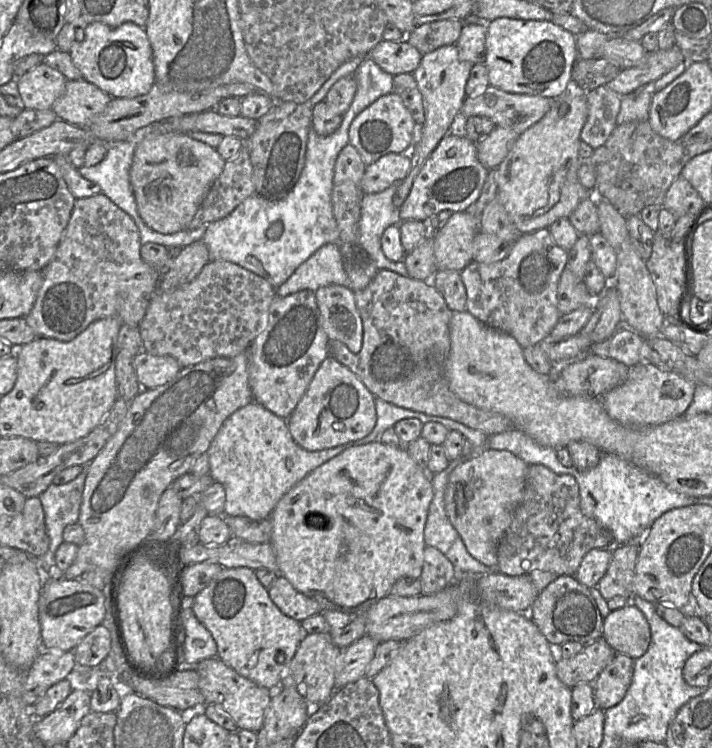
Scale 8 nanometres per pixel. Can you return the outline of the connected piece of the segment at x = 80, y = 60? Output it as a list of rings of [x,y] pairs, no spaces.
[[[92,22],[84,30],[84,39],[74,42],[69,55],[82,78],[95,85],[112,98],[133,98],[148,93],[155,83],[152,49],[144,28],[132,22],[110,27],[101,22]]]

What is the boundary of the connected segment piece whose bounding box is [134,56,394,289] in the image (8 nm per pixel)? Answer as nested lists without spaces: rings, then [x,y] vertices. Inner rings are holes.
[[[370,56],[363,59],[353,76],[357,82],[357,91],[342,117],[341,125],[328,136],[321,136],[314,128],[310,128],[304,168],[297,183],[284,199],[269,201],[259,195],[252,195],[228,216],[185,233],[179,231],[161,234],[146,224],[134,221],[141,244],[157,243],[167,248],[183,248],[202,240],[211,260],[224,260],[241,266],[264,278],[277,289],[317,249],[327,243],[337,243],[339,229],[331,201],[337,157],[349,143],[349,128],[355,117],[379,97],[393,92],[394,76],[384,71]]]

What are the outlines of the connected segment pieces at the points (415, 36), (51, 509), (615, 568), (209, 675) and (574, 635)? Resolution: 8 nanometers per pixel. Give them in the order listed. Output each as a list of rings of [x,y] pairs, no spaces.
[[[444,19],[416,26],[406,35],[406,40],[422,54],[434,51],[441,46],[456,44],[463,20]]]
[[[75,465],[75,466],[83,466],[83,470],[74,480],[63,485],[50,484],[48,488],[38,496],[41,502],[41,505],[43,507],[46,531],[47,531],[49,541],[50,541],[48,551],[42,557],[34,558],[35,563],[38,563],[37,570],[39,574],[42,575],[42,586],[45,583],[45,579],[53,579],[53,576],[49,576],[49,570],[51,569],[51,567],[56,566],[55,565],[55,553],[56,553],[57,548],[64,542],[63,541],[64,528],[67,525],[78,523],[84,483],[85,483],[85,479],[87,476],[87,465]]]
[[[638,542],[612,548],[608,569],[596,585],[605,600],[617,596],[630,599],[633,596],[633,578],[639,550]]]
[[[218,657],[202,660],[196,666],[183,666],[183,667],[194,667],[196,672],[199,674],[198,687],[202,695],[204,696],[205,704],[216,704],[219,705],[226,711],[236,724],[237,729],[245,729],[250,731],[258,732],[263,726],[264,716],[267,708],[271,702],[273,692],[261,686],[258,686],[251,680],[239,675],[232,668],[225,665]]]
[[[574,575],[557,576],[538,593],[528,615],[553,647],[569,641],[587,645],[602,638],[604,618],[590,593],[590,588],[581,584]]]

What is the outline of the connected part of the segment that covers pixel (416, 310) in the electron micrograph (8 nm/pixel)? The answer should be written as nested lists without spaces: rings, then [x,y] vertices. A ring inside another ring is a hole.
[[[378,270],[368,286],[354,292],[354,296],[363,325],[361,350],[353,353],[344,343],[332,340],[329,356],[354,373],[375,398],[401,408],[449,418],[488,436],[515,429],[508,417],[474,407],[450,390],[447,362],[453,311],[431,282]]]

